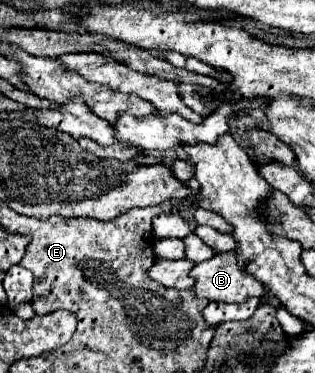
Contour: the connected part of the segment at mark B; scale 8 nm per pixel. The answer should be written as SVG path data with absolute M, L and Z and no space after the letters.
M233 251L215 253L209 261L196 264L191 269L195 279L195 295L221 303L243 303L251 297L263 297L265 285L239 267Z

